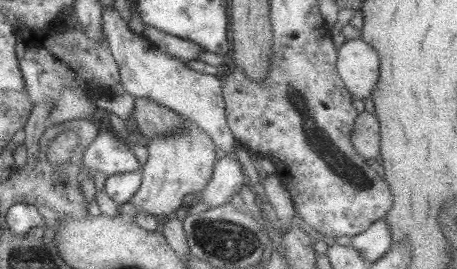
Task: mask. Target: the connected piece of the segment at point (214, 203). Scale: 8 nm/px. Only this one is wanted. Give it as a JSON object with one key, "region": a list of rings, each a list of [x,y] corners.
{"region":[[[220,154],[213,164],[211,178],[198,195],[198,200],[207,205],[207,209],[227,204],[227,201],[247,185],[247,177],[237,158]]]}

